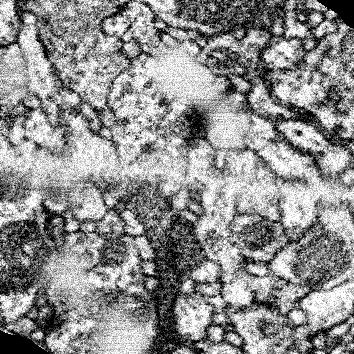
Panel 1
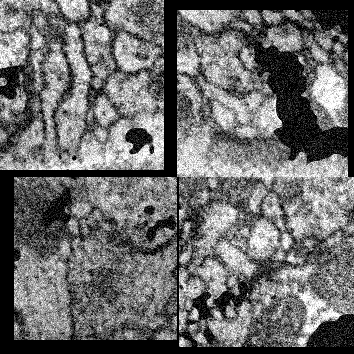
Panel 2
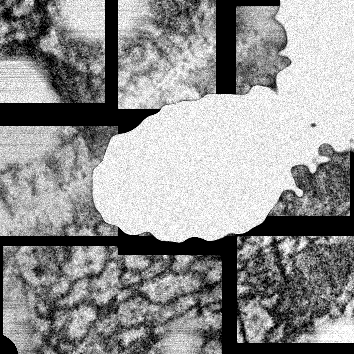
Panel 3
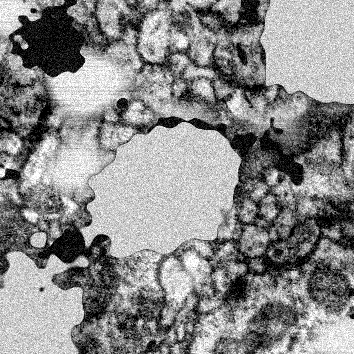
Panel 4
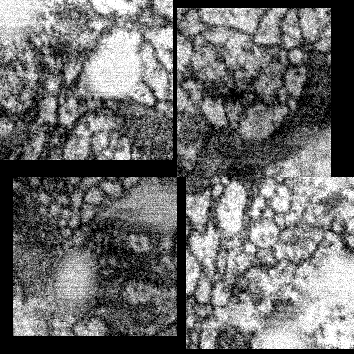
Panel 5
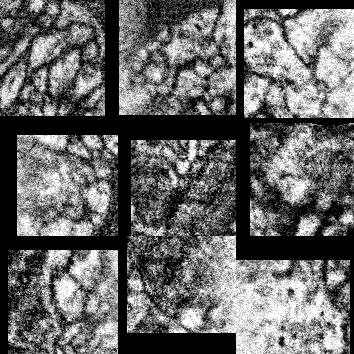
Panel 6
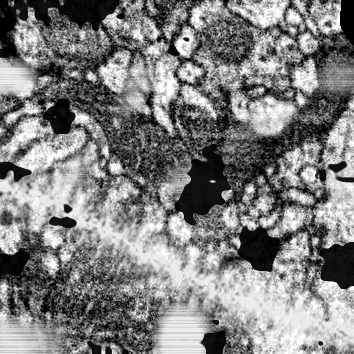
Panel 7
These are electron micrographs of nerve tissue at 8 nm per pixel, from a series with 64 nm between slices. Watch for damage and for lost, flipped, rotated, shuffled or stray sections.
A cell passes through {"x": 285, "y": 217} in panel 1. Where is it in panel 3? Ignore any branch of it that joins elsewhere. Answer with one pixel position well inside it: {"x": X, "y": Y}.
{"x": 89, "y": 252}

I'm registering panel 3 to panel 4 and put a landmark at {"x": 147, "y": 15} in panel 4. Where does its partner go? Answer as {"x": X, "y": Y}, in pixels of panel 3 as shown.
{"x": 57, "y": 279}

